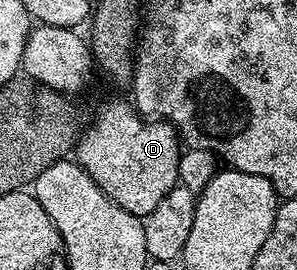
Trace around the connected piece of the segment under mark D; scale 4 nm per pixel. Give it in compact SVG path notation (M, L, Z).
M129 100L110 101L79 136L76 160L112 203L145 219L178 185L178 145L178 133L166 121L143 117Z

